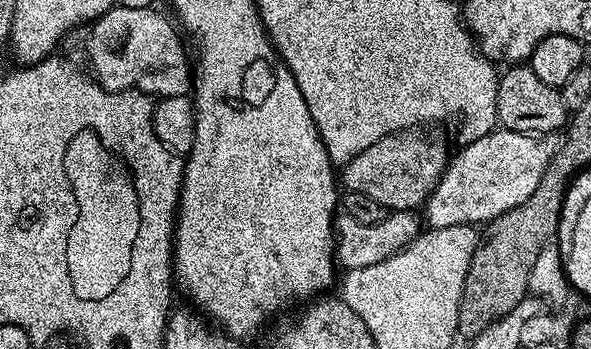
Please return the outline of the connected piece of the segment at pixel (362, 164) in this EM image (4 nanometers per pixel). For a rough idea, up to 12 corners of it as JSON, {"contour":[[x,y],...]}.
{"contour":[[395,132],[342,165],[347,192],[392,212],[426,205],[449,151]]}

